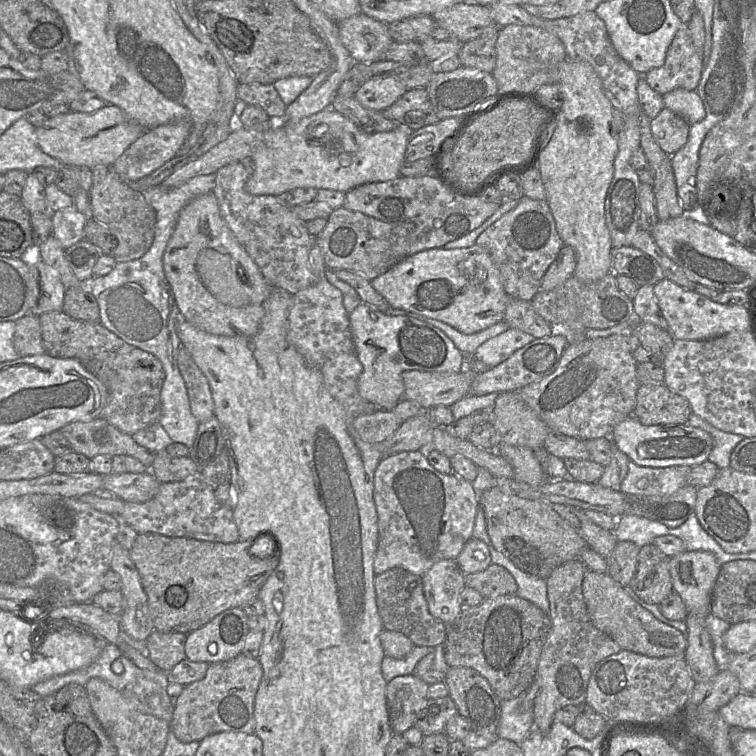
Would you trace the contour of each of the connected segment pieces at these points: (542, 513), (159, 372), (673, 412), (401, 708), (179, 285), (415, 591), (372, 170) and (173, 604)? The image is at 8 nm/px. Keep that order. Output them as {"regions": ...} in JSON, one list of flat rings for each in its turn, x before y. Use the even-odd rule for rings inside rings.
{"regions":[[[494,486,479,493,479,506,484,510,487,533,493,546,520,570,547,579,563,563,579,559,586,541,543,500,531,500,505,493]],[[63,311,39,315,46,354,79,361,107,390,107,401,99,418,129,434,158,424,162,411,163,366,153,354,125,343,99,322,76,320]],[[641,384,634,416,643,425,685,424,692,412,689,401,662,384]],[[416,674,397,676,387,683,387,710,393,733,403,734,416,723,418,715,427,706,428,686,429,685]],[[213,193,196,197,180,211,163,254,163,270,180,316,192,325,220,336,251,337,258,333,265,313,263,303,274,287,267,282,259,267,229,230]],[[395,567,376,575,374,587,376,604,384,629,404,634,415,646,436,647,444,644,447,625,429,612,421,576]],[[331,107,301,119,296,124,276,121,262,135,251,155,253,174,245,184,251,195,278,196,296,188,330,189,346,193,367,183,385,182,400,176,412,130,397,124,387,132,369,133],[340,129,353,135,357,150,347,152,340,141]],[[156,533,138,534,130,550,130,557,147,594,154,630,188,634,203,627,223,611,243,607,259,599,263,584,279,563,279,556,274,553,276,545,270,549,266,544,260,544,254,551,254,543,255,541,240,539,235,543,225,544,187,537,168,537]]]}

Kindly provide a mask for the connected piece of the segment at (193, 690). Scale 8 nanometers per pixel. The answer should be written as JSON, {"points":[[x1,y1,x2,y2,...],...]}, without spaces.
{"points":[[242,653,229,661,210,664,205,677,186,685,175,700,170,729,183,743,201,741,220,732,254,733,254,702,262,676,258,658]]}

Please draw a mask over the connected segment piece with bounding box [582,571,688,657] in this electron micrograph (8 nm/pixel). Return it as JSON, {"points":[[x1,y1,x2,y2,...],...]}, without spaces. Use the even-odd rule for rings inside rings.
{"points":[[587,571,582,593,594,626,610,636,623,650,648,657,684,657,688,645,686,635,664,624,635,602,608,573]]}

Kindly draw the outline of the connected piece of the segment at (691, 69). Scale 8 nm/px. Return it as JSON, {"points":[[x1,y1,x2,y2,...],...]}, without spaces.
{"points":[[687,26,676,32,661,67,644,74,648,85,661,95,677,88,696,91,703,71,703,54,694,46]]}

